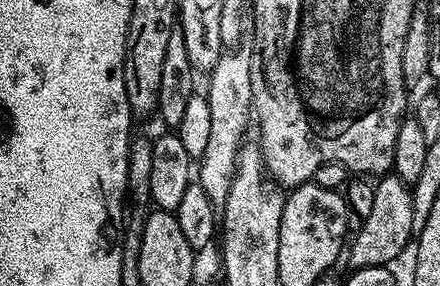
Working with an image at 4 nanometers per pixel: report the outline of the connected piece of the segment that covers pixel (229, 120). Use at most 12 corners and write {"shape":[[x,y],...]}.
{"shape":[[252,45],[208,71],[211,112],[195,182],[224,207],[251,126]]}

